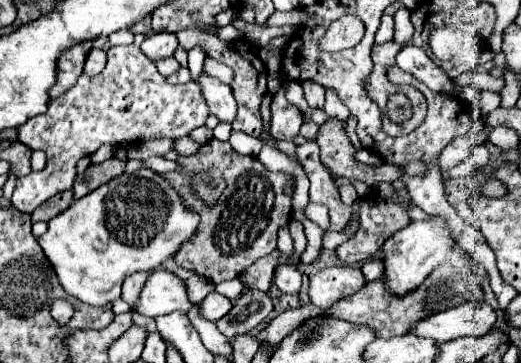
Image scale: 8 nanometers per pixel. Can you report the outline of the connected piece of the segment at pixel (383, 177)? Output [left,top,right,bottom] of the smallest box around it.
[316,117,428,185]

